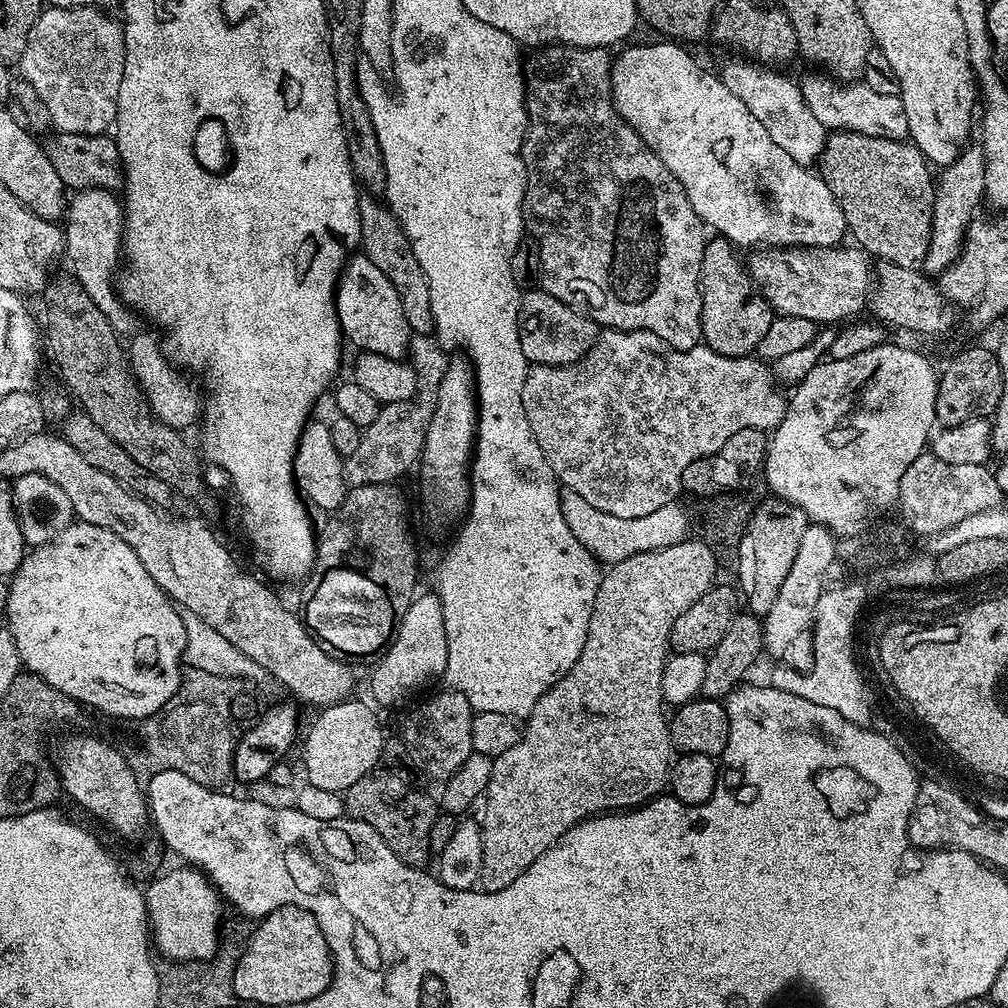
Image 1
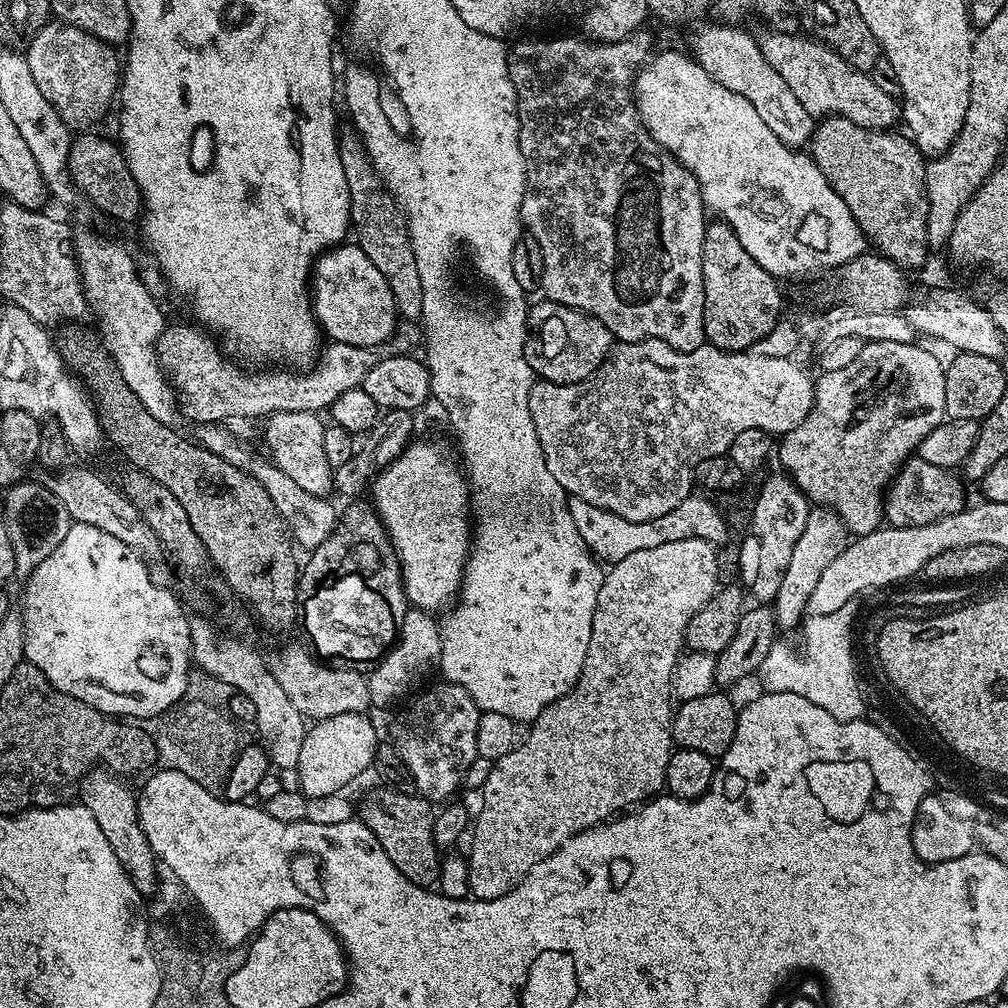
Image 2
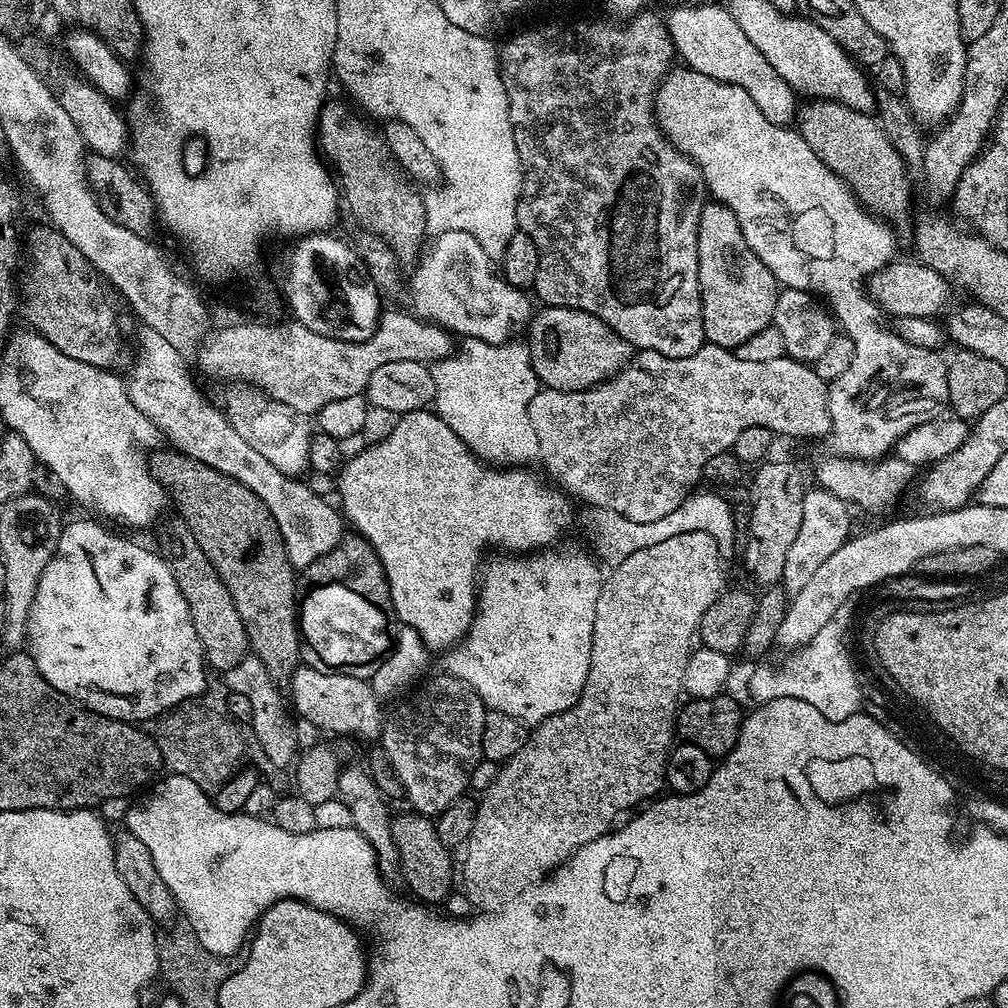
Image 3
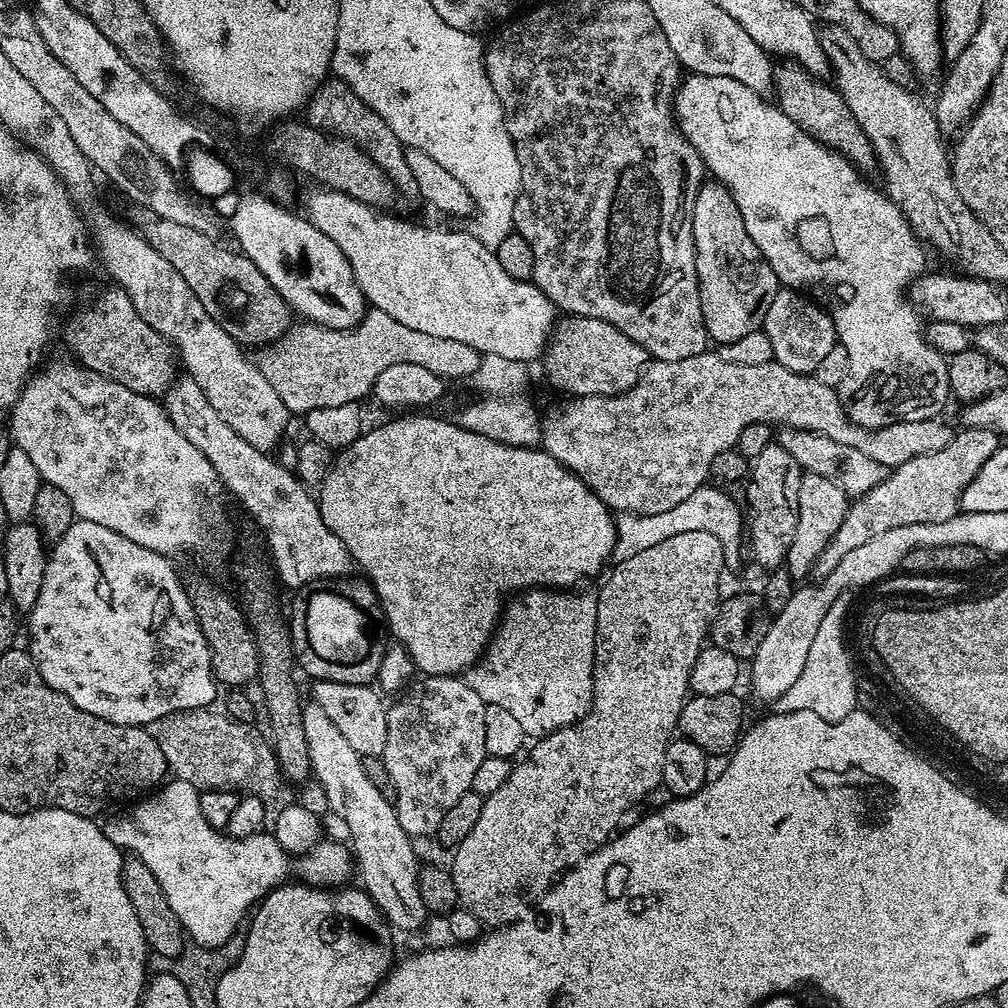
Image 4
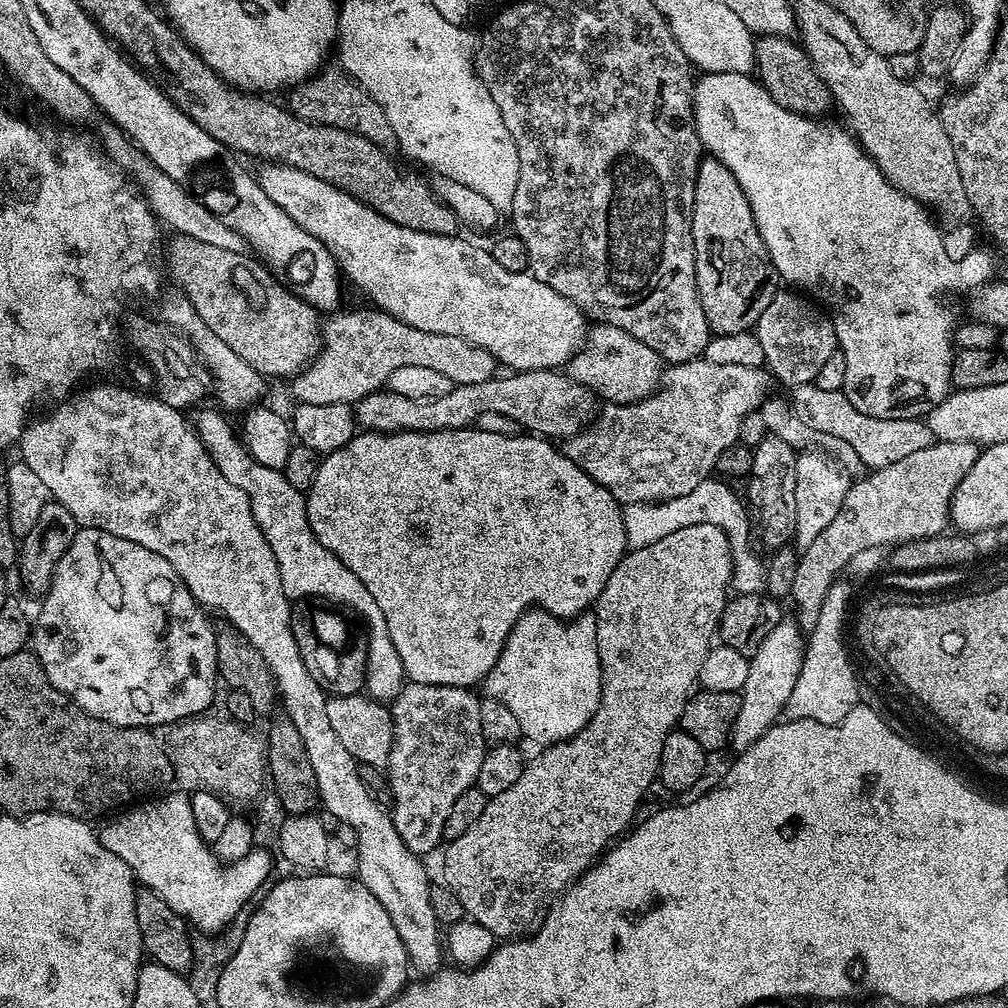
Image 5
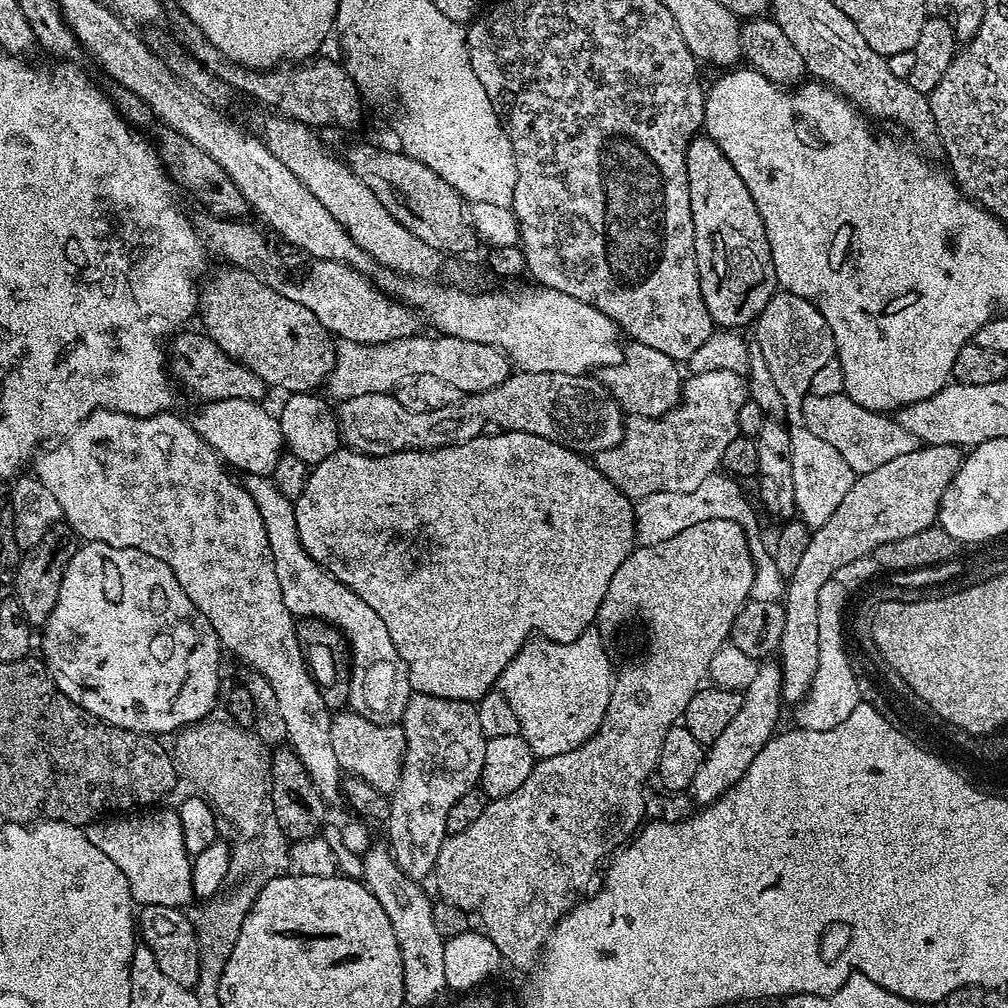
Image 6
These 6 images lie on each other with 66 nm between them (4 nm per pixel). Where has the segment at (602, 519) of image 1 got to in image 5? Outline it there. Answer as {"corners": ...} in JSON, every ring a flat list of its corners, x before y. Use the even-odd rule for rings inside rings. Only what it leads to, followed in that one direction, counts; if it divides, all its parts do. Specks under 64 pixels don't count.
{"corners":[[709,478,703,480,696,486,696,494,684,497,680,495,676,499,657,501,655,504,634,503,627,504,623,507,623,522,626,526,627,542,630,550,644,549,646,546,653,545,661,538,666,538,669,534,674,534,676,528,688,526,694,522,712,521,712,524,720,524,728,528,732,548,736,554,737,575,740,590,756,590,762,586,762,568,760,576,758,574,758,562,750,560,746,550,746,519,750,517,746,512,742,512,746,507,743,497,740,497,730,488,729,483,718,478]]}

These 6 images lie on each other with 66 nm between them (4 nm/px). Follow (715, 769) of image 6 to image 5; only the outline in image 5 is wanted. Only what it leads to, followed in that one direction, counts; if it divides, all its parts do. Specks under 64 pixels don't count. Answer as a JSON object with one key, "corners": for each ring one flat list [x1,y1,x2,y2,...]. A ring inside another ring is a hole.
{"corners":[[781,619,780,624,766,636,766,642,762,642,749,659,746,682,739,690,738,718,734,718,730,737,731,747,736,747,737,753,745,752,751,744,758,742,758,738,762,738,762,734,784,716,787,699,794,691,804,660,806,640,800,635,802,629,795,619]]}

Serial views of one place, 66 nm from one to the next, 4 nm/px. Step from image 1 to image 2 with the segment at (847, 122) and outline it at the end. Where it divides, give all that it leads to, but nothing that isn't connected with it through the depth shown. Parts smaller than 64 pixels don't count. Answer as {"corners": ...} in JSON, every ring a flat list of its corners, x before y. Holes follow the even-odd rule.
{"corners":[[776,32,759,41,760,50,768,60,768,65,794,90,794,98,813,118,827,118,833,114,845,116,850,122,861,124,863,128,888,130,895,120,902,116,902,108,893,93,882,90,873,82,867,71,853,67,840,56,835,48,807,35,791,36,788,32]]}

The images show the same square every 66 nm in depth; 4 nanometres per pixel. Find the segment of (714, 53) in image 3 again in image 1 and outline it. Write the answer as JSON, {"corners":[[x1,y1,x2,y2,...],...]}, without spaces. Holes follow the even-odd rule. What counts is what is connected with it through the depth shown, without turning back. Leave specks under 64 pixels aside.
{"corners":[[747,58,736,59,740,60,730,61,722,71,723,82,730,94,742,98,746,110,750,110,750,114,754,114,754,118,766,126,766,134,770,134,770,138,774,138,774,142,778,142,778,146,782,146,782,150,794,158,794,162,805,166,815,165,823,157,824,142,830,132,822,126,822,122,818,122,818,118,814,118,810,106,806,106,799,83,795,79,787,80,776,73,779,71,769,70]]}

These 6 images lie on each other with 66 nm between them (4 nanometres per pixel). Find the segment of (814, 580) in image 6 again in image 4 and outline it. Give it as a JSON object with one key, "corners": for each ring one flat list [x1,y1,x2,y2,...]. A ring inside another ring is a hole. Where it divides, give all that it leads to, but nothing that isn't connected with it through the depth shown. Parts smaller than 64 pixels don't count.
{"corners":[[961,427,959,431,946,446,942,446,942,450,934,450,934,454,918,454,910,458,910,462,902,462,902,466,891,469,878,486,849,503,842,526,838,526,834,538,830,538,816,562,814,572,817,577,828,576,830,570,854,550,854,546,870,542,874,534,883,534,898,526,914,526,918,522,946,522,946,518,954,518,961,511,960,499,966,486,974,482,974,474,986,466,986,458,999,450,1002,440,989,428]]}

